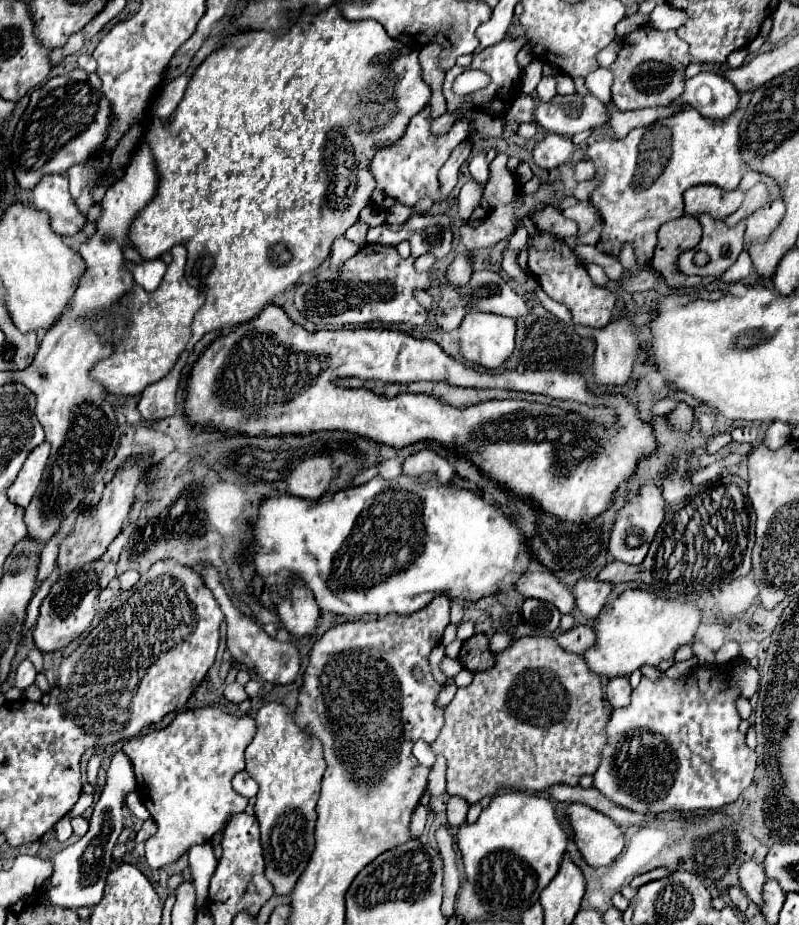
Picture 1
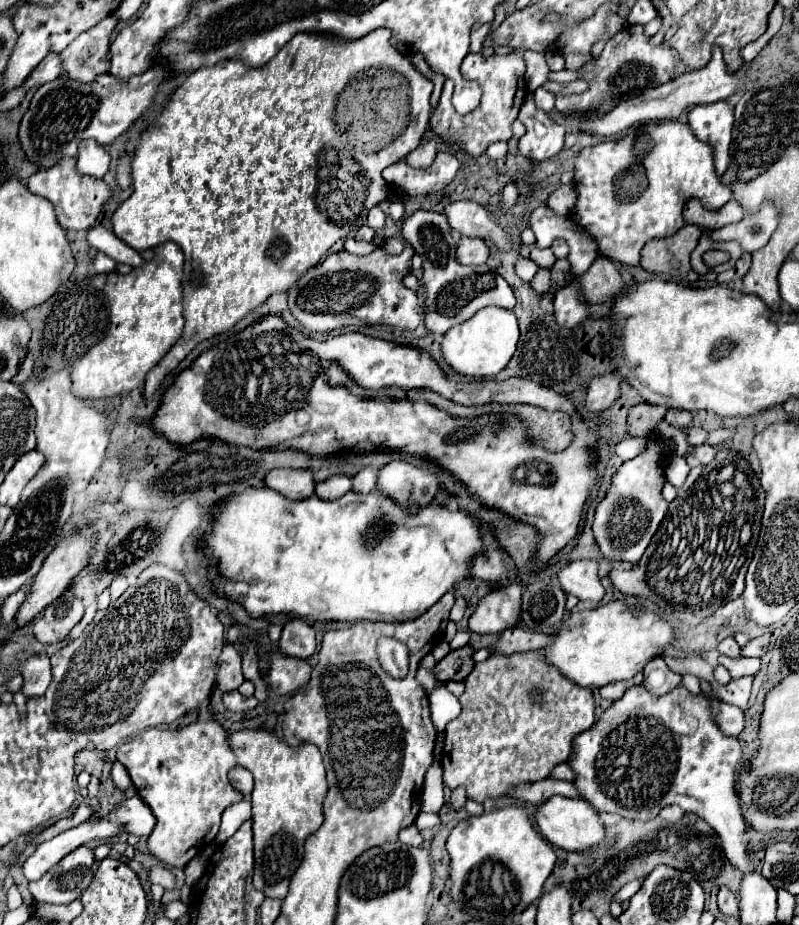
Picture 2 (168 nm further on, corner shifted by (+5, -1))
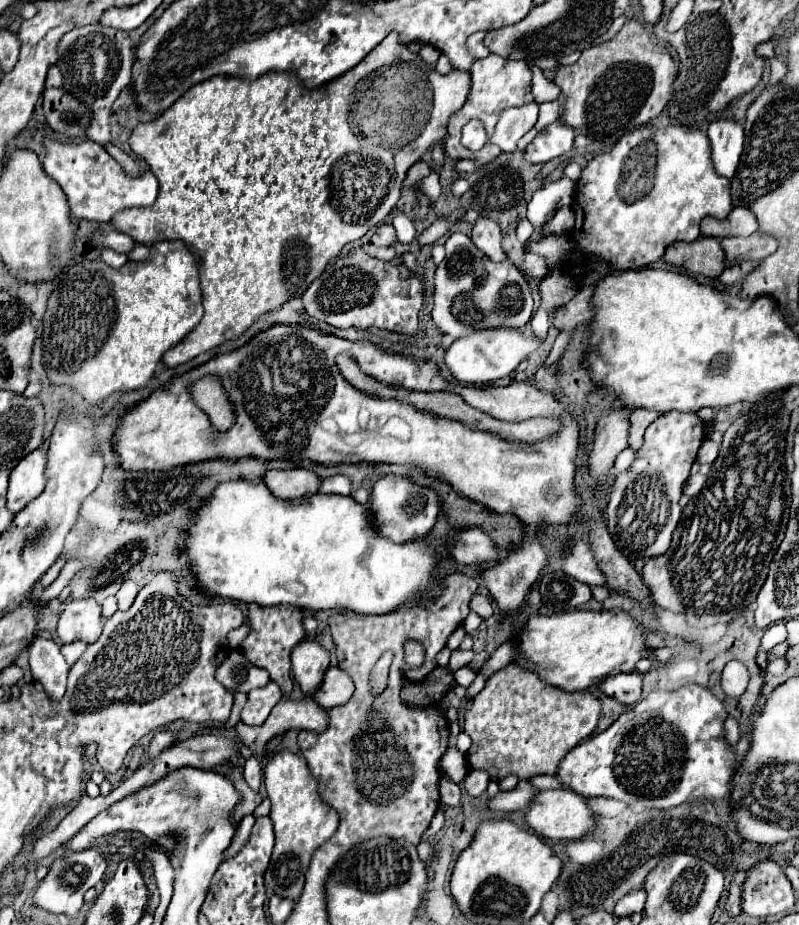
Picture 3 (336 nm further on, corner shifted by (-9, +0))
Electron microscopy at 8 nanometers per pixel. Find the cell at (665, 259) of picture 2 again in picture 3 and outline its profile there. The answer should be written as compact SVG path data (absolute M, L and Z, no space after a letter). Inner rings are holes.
M700 236L694 242L672 242L664 254L668 264L710 278L718 278L724 272L724 258L720 240L714 236Z

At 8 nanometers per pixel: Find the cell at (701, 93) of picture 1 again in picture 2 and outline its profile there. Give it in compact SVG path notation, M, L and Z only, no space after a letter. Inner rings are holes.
M716 101L716 103L706 103L706 105L696 105L688 113L688 125L694 131L694 135L708 143L712 147L712 153L716 155L716 175L722 175L730 163L730 141L732 141L732 123L734 123L734 109L726 101Z

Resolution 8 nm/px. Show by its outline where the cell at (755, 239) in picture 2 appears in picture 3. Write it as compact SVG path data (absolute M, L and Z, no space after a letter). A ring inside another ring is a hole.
M754 232L750 236L732 236L732 238L720 238L720 246L726 252L726 266L732 258L742 260L764 260L778 248L778 240L770 234Z

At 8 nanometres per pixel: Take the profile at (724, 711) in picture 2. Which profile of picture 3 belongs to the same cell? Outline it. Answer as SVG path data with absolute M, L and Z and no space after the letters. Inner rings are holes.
M734 716L726 718L726 738L732 742L732 746L740 740L740 724Z

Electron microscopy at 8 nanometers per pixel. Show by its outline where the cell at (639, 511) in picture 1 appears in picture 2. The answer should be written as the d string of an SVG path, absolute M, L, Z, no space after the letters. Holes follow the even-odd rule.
M650 433L650 437L650 445L616 471L606 497L596 505L592 529L602 555L610 561L638 563L668 511L668 503L662 497L662 487L666 483L664 469L668 463L666 459L670 455L670 447L656 433Z

